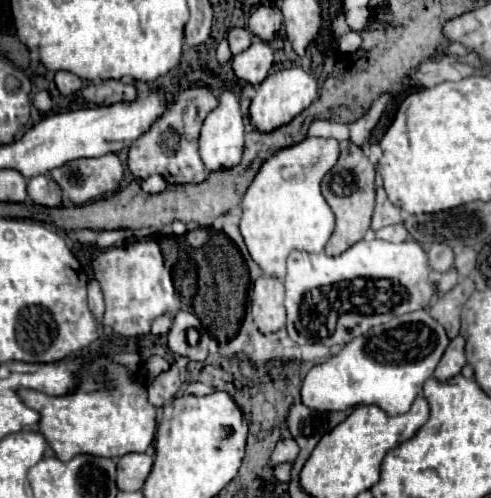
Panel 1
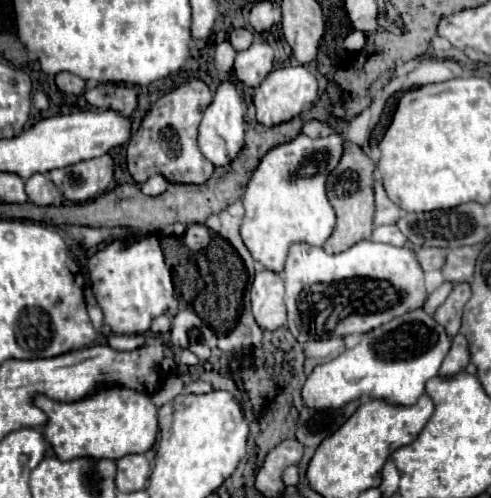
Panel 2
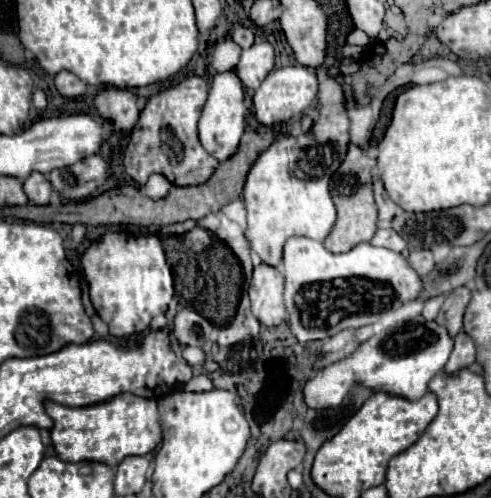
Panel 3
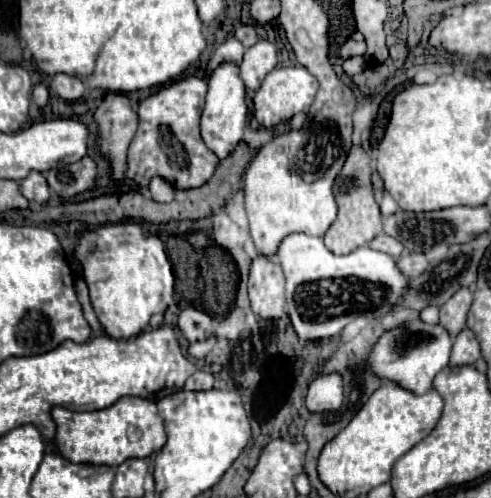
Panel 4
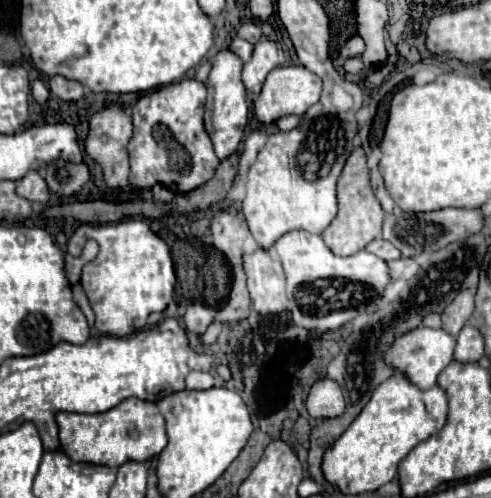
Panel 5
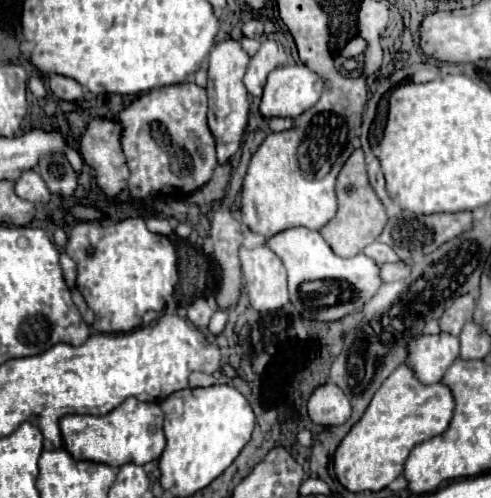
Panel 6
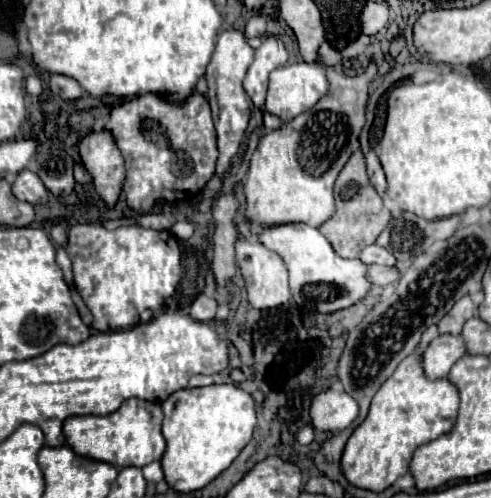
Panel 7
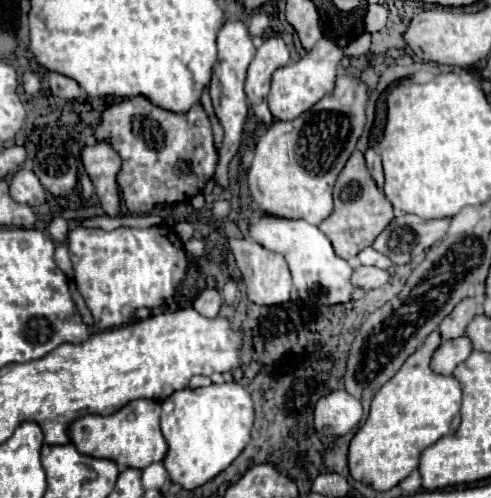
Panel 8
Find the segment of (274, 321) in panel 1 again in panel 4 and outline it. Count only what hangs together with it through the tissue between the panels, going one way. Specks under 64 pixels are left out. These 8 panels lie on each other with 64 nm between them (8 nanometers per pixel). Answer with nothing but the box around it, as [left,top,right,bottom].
[248,254,284,318]

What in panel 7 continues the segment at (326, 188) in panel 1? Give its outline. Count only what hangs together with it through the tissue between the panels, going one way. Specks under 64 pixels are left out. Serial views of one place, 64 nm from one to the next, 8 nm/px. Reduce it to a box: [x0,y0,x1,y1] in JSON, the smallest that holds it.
[320,150,392,258]

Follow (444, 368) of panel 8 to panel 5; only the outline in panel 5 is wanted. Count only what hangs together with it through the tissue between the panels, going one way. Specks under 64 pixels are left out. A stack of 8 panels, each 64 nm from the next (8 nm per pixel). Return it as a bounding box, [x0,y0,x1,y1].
[388,328,456,388]

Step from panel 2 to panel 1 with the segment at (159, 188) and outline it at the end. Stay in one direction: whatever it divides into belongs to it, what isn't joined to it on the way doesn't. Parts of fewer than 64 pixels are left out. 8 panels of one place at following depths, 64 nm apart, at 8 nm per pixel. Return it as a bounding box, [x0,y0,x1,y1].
[140,176,168,194]

